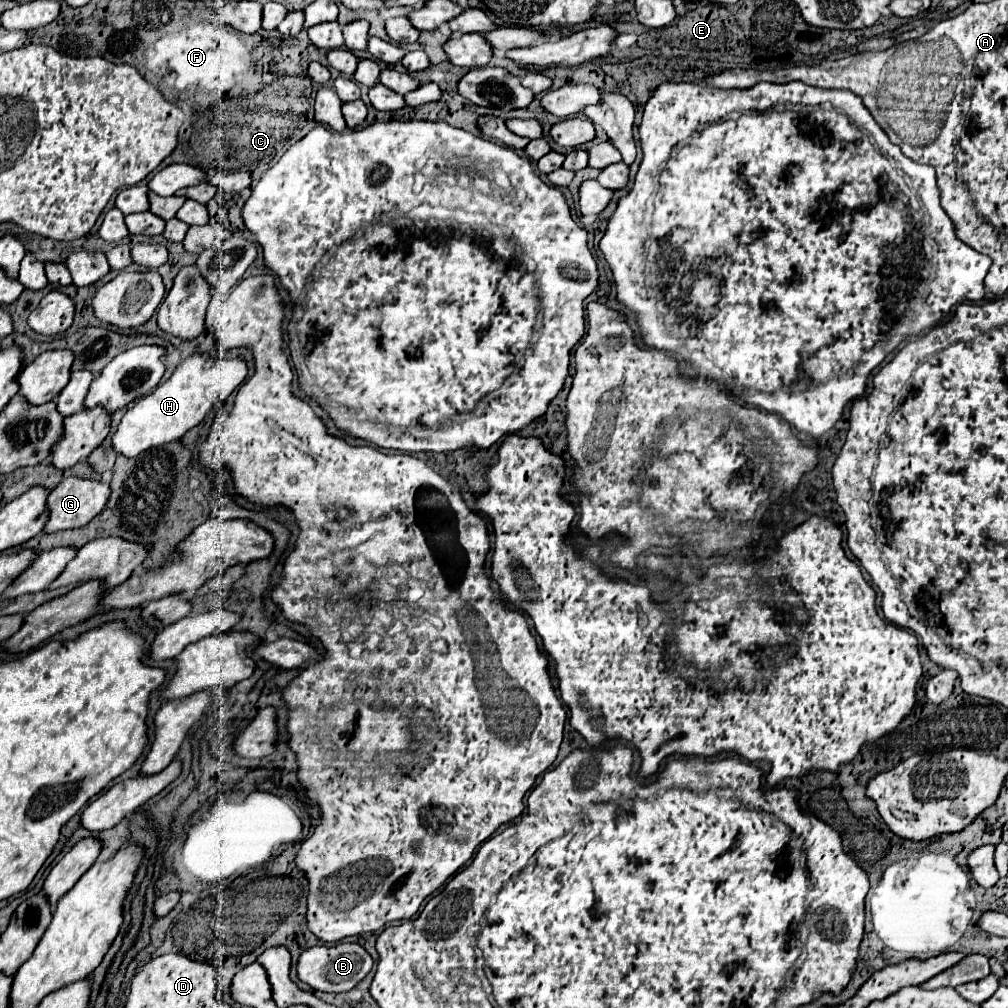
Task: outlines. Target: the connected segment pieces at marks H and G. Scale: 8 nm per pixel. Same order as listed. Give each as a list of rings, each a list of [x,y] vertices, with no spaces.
[[[192,354],[178,364],[172,378],[160,384],[152,394],[140,398],[126,410],[116,434],[112,436],[114,452],[134,458],[150,448],[180,440],[190,428],[198,426],[216,402],[224,402],[244,380],[248,366],[242,358],[212,358],[210,354]]]
[[[64,478],[46,500],[48,520],[42,532],[54,534],[68,528],[82,528],[98,516],[110,496],[106,482]]]

